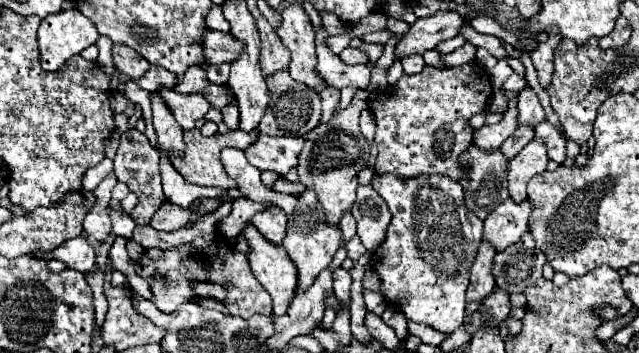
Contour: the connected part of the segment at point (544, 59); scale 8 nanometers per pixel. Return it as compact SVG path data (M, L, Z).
M547 33L547 41L545 43L539 43L537 49L531 51L531 59L533 59L533 65L539 73L539 81L543 87L547 87L551 83L551 75L553 75L553 53L559 45L559 41L563 39L561 33Z

